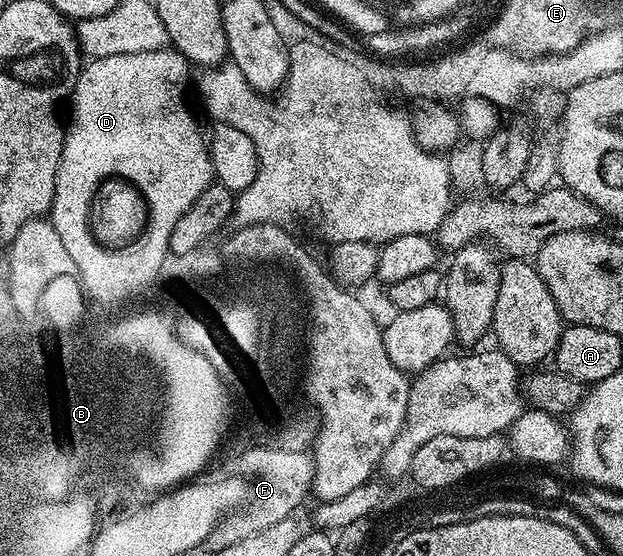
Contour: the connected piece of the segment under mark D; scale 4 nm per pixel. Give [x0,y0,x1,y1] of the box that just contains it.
[50,47,214,301]

